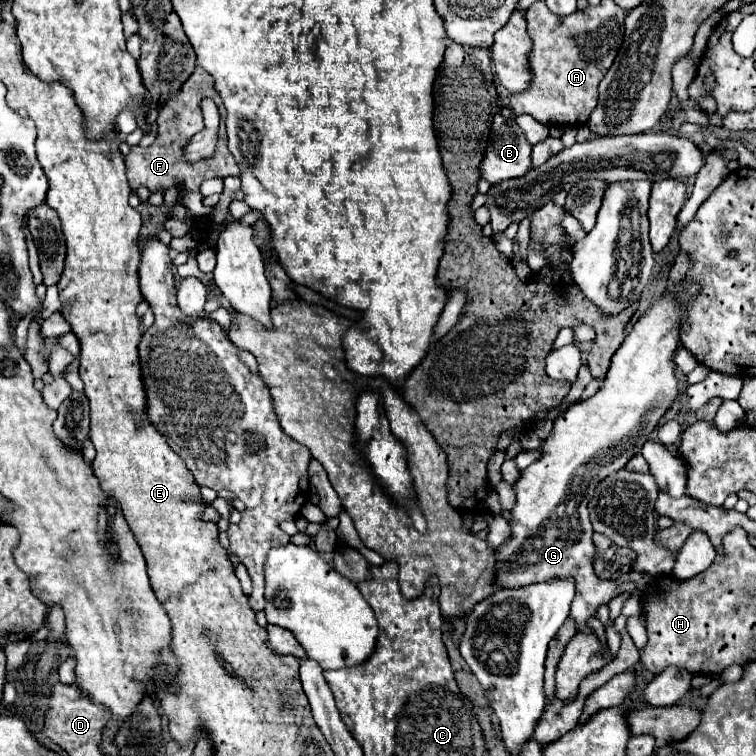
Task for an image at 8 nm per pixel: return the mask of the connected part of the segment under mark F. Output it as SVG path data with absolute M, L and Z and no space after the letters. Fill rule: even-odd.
M197 67L193 71L193 75L189 77L189 83L185 83L185 87L181 89L181 95L175 95L163 109L161 109L161 115L157 119L157 127L159 127L159 133L157 133L157 139L149 145L149 147L143 148L140 146L132 146L129 155L125 157L125 167L127 167L127 179L129 179L129 185L131 189L137 189L137 187L147 187L149 191L155 191L157 187L163 187L163 189L169 189L169 187L175 187L175 185L181 185L185 191L199 191L199 185L201 181L205 179L211 179L211 177L219 177L219 179L225 179L229 175L239 175L239 167L233 159L233 155L229 153L227 149L227 133L225 133L225 107L221 103L221 97L219 93L215 91L215 85L213 85L213 77ZM203 97L211 97L217 105L219 105L219 111L221 111L221 125L219 125L219 141L217 141L217 147L215 147L215 155L209 159L209 161L195 161L195 163L189 163L185 159L181 159L181 151L185 149L185 145L189 143L189 139L199 133L203 129L203 115L201 115L201 99Z

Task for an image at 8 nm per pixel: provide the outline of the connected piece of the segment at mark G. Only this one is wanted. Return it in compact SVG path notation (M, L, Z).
M677 281L673 285L673 289L665 291L635 321L635 325L631 327L623 345L613 355L611 367L607 371L607 377L605 377L601 389L593 397L571 405L559 419L555 419L555 427L553 427L549 439L543 443L545 455L537 463L523 469L519 481L515 483L517 501L515 501L515 509L511 511L513 519L509 523L513 537L501 549L495 551L495 555L497 555L497 567L495 567L497 585L499 587L523 587L523 585L539 583L543 579L573 577L575 579L575 599L571 603L571 617L577 621L579 631L591 633L591 629L585 623L587 617L595 615L597 609L601 605L609 603L611 599L623 595L623 593L631 593L631 589L635 587L633 581L617 585L615 581L603 581L595 575L595 571L593 571L595 545L591 539L593 527L589 521L587 503L593 497L595 485L603 477L623 469L625 463L633 455L641 453L643 443L651 437L659 419L673 405L673 401L677 397L677 377L675 377L673 357L675 357L675 351L681 341L679 333L681 333L683 321L687 317L687 313L679 305L679 299L681 299L681 293L693 297L693 295L699 295L699 291L701 291L701 287L695 281Z

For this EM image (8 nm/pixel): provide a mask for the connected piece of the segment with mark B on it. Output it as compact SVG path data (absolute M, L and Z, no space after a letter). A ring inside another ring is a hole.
M498 111L493 117L489 147L481 163L481 177L489 183L499 183L523 177L531 169L531 143L513 119L505 119Z

